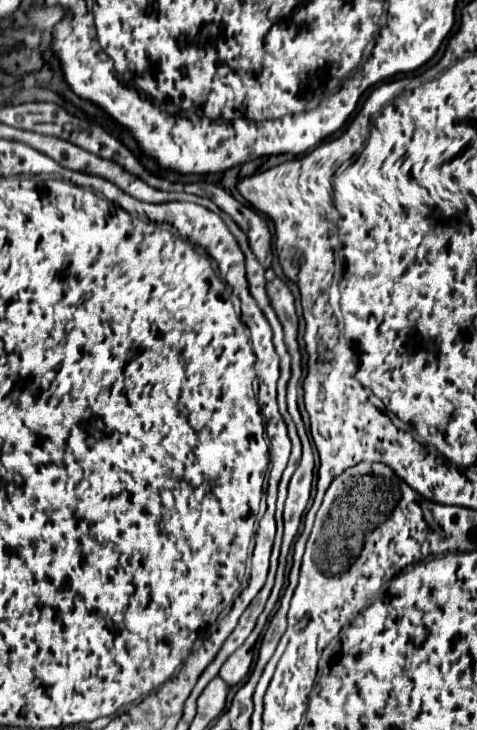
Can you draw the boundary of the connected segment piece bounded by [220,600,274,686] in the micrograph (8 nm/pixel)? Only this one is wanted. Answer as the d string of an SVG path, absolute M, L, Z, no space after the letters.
M270 600L270 602L266 604L262 616L258 618L258 624L256 624L256 628L252 630L250 638L248 638L248 640L224 662L224 666L220 668L220 678L222 678L226 684L234 686L234 684L238 684L238 682L250 672L252 658L254 658L254 652L252 652L252 650L254 650L254 644L256 644L256 640L258 640L258 636L260 636L260 632L262 632L262 628L264 628L264 624L268 622L272 610L274 610L274 604L272 604L272 600Z

